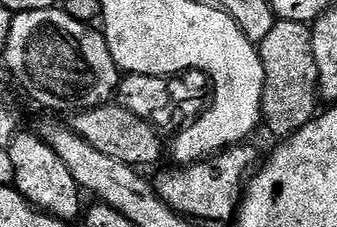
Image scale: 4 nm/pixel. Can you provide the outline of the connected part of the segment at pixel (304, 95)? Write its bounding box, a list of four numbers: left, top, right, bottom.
[258,20,320,138]

